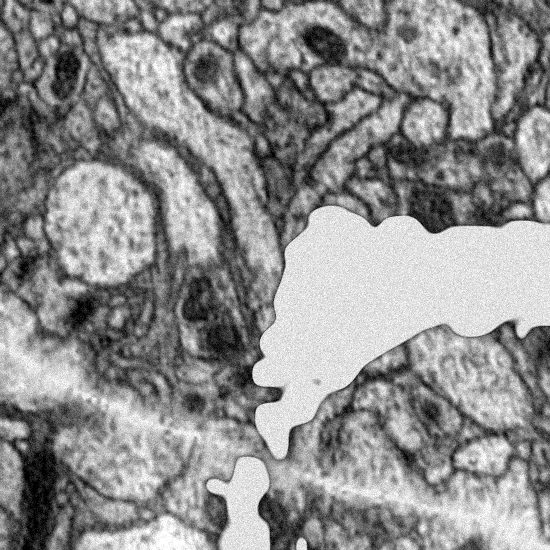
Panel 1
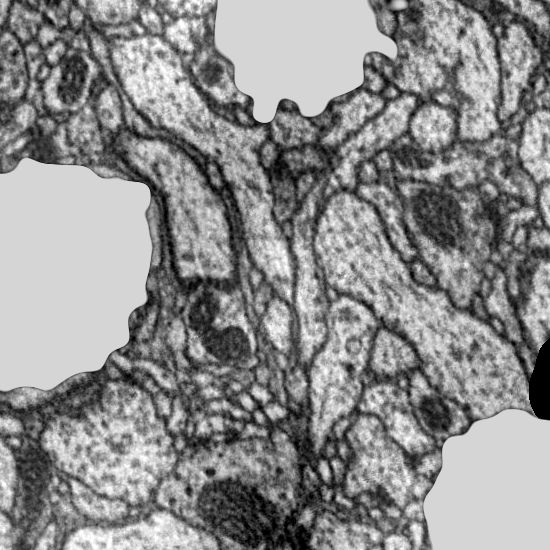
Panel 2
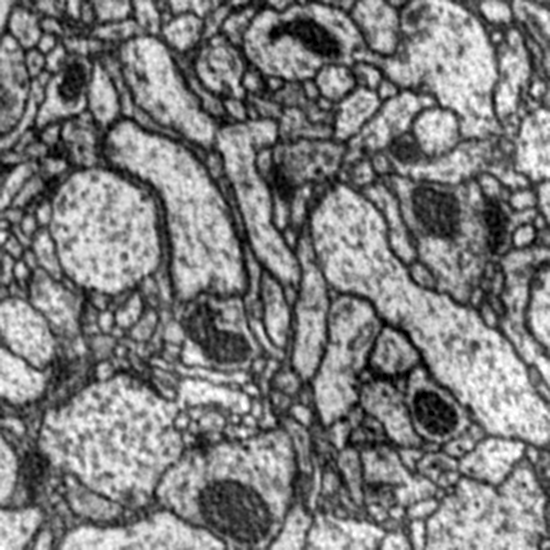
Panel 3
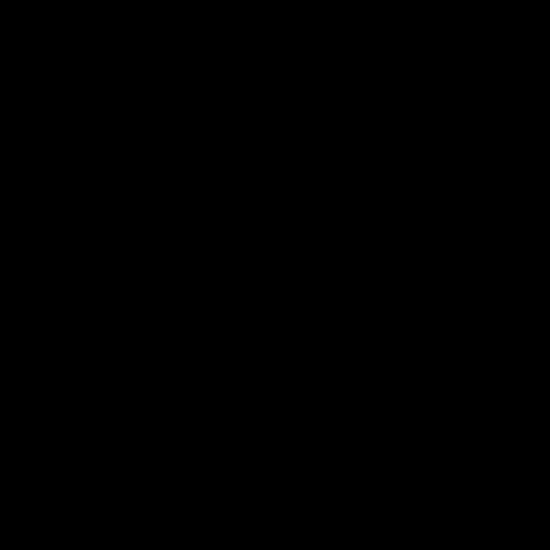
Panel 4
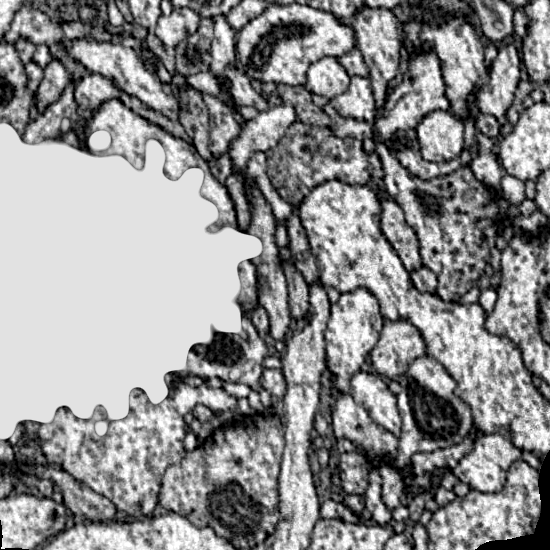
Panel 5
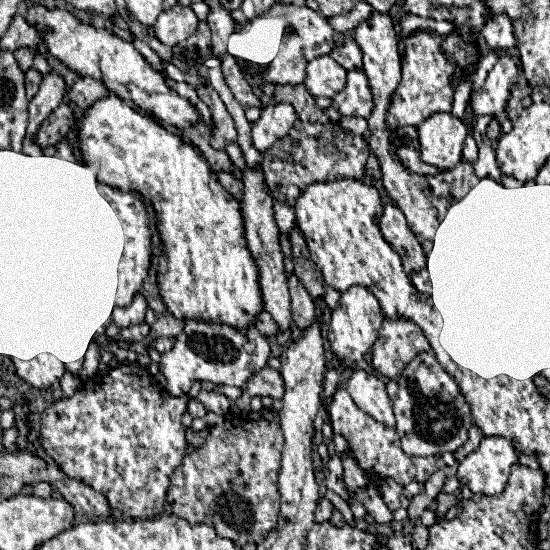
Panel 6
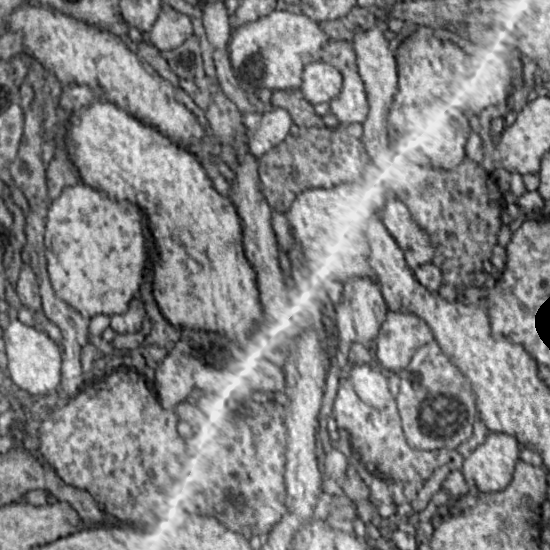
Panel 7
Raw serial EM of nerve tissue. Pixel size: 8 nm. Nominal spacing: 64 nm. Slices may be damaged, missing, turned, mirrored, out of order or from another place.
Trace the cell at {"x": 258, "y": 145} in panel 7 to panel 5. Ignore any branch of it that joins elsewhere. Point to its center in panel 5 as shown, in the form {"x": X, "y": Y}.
{"x": 259, "y": 135}

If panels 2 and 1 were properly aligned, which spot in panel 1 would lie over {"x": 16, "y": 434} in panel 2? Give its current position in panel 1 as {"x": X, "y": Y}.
{"x": 23, "y": 437}

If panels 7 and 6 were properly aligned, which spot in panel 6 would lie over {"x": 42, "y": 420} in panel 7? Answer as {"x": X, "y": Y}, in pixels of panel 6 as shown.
{"x": 46, "y": 414}

